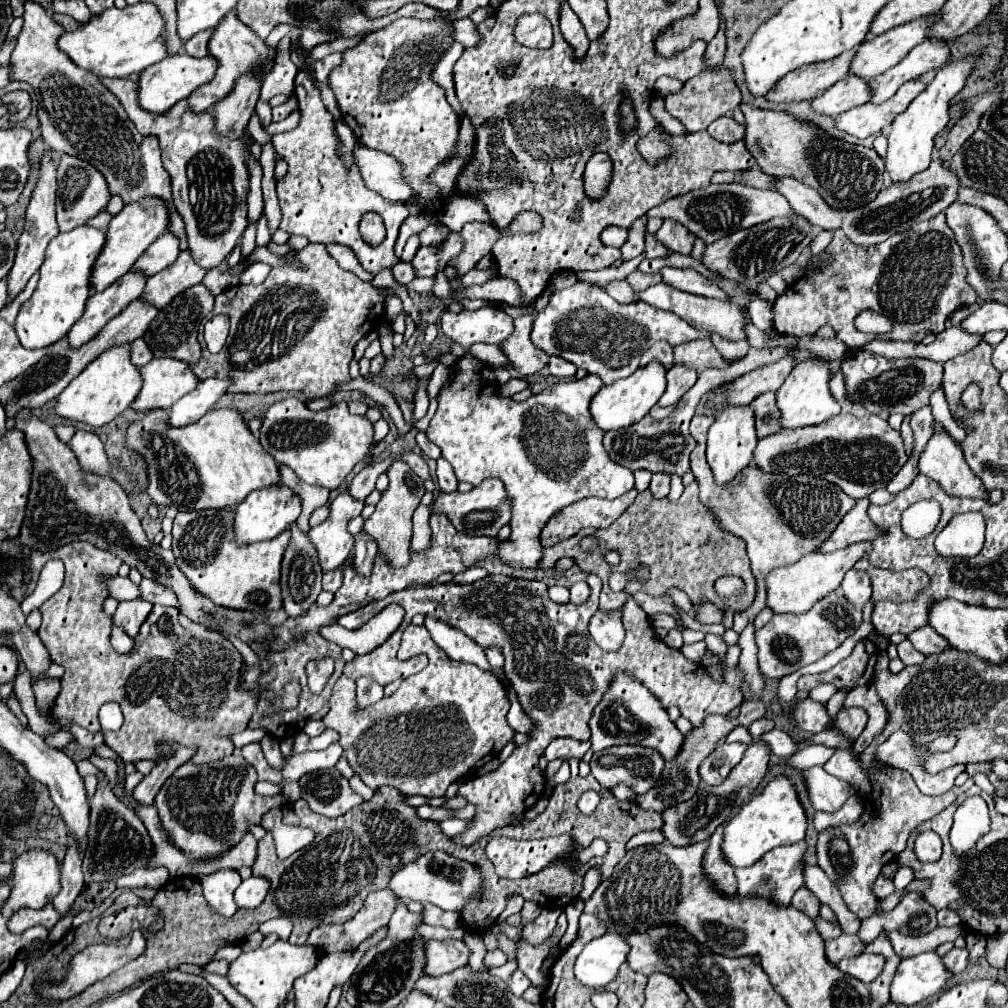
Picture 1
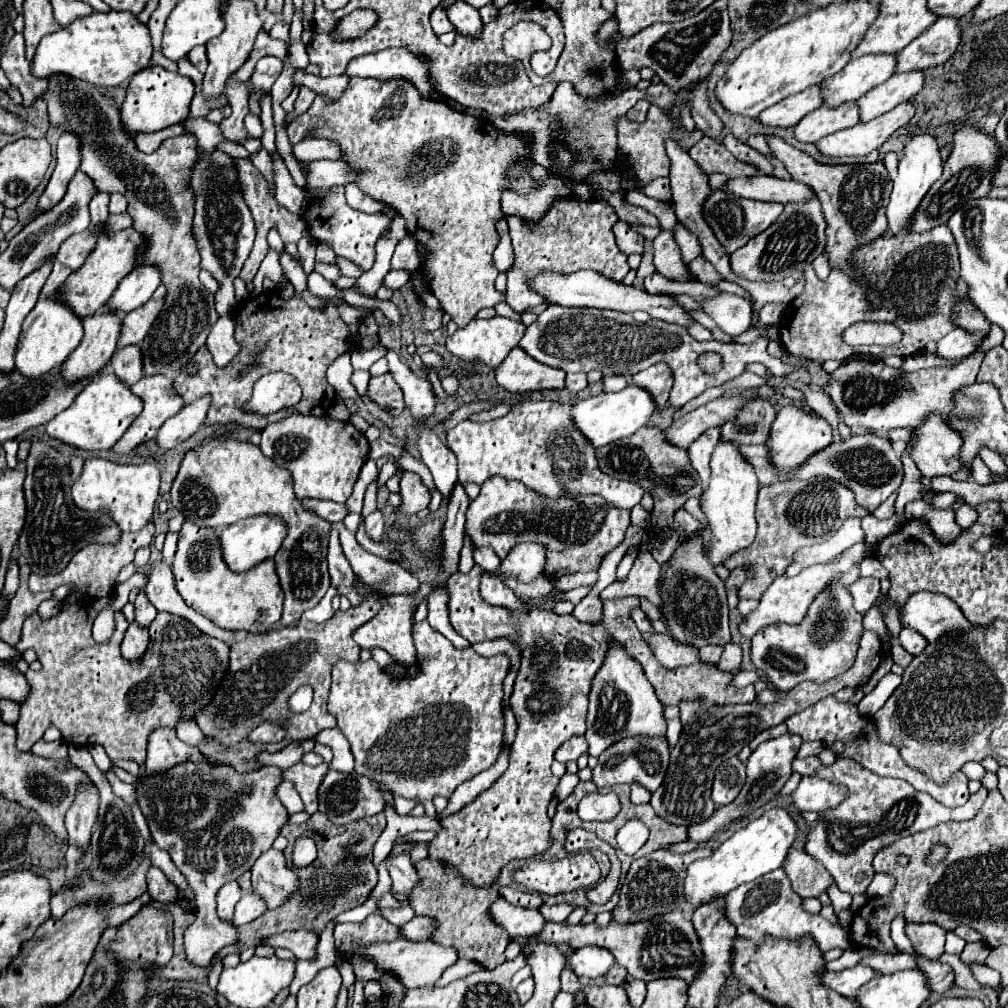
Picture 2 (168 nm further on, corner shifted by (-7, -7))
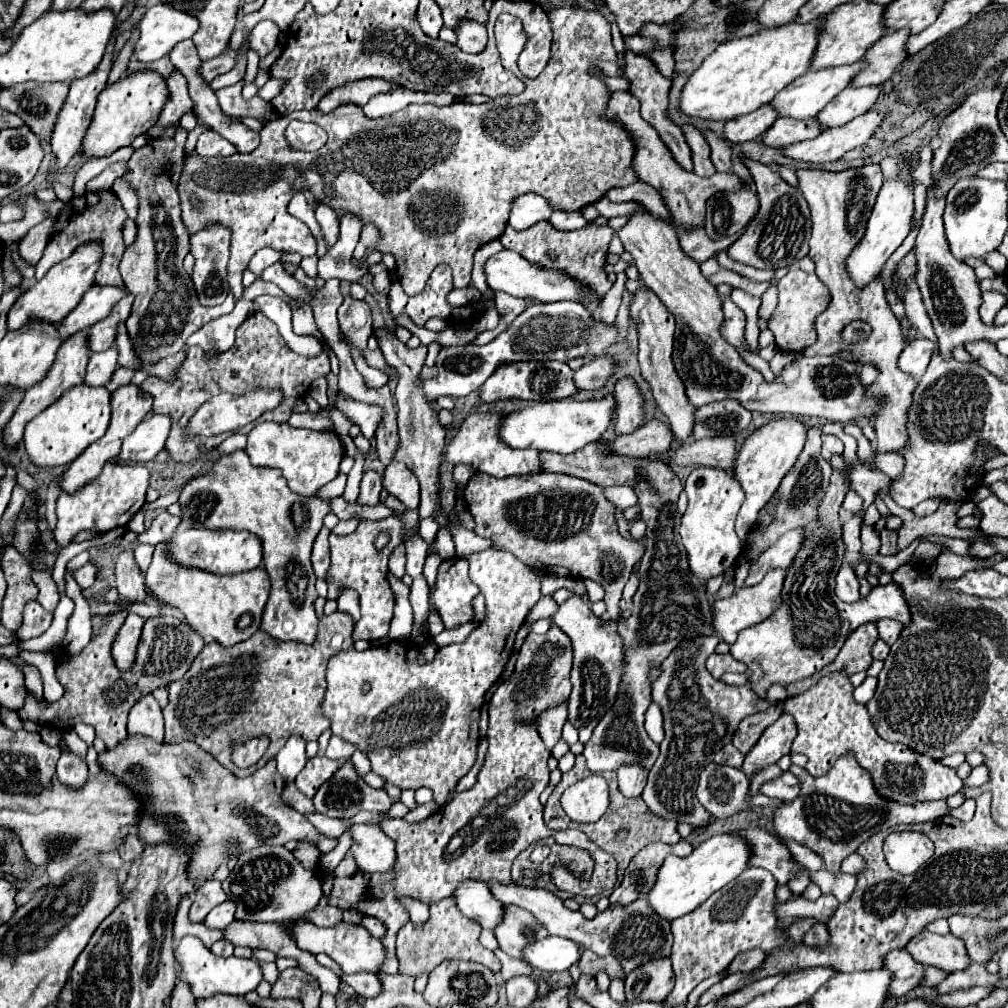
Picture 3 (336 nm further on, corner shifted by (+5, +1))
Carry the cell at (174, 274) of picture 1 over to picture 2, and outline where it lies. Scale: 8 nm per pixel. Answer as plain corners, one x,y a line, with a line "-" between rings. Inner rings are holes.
159,285
159,289
153,293
153,297
145,305
129,311
129,315
123,317
121,337
117,343
119,349
125,345
135,345
147,335
149,327
153,325
153,321
157,319
157,315
161,313
161,309
165,305
165,295
167,295
167,287

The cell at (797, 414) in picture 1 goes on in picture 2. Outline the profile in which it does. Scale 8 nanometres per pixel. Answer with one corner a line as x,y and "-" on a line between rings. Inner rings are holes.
789,403
779,411
779,415
771,427
771,437
767,441
767,447
771,451
771,459
785,475
787,469
799,467
809,455
827,447
831,441
833,441
833,427
827,423
827,419
813,415
811,411
805,411
803,407
799,407
795,403

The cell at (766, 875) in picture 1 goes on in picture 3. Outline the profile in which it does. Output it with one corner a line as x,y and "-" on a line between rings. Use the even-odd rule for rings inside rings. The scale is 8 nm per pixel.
747,867
745,873
741,873
735,881
731,881
729,885
725,885
723,889
719,889
717,893
713,893
703,905
699,905
693,913
677,919
671,923
671,933
675,937
673,949
671,949
671,961
673,961
673,971
675,971
675,989
671,991
671,995
667,997
669,1005
677,1005
681,1001
687,1001
687,995
695,989
697,983
701,983
703,979
721,973
733,959
735,955
739,955
741,951
749,951
749,949
763,949
767,953
771,953
777,945
783,945
785,939
793,939
793,941
803,941
803,935
817,923
817,921
797,921
793,923
789,929
785,931
777,931
777,915
775,915
775,887
777,881
775,877
761,867

